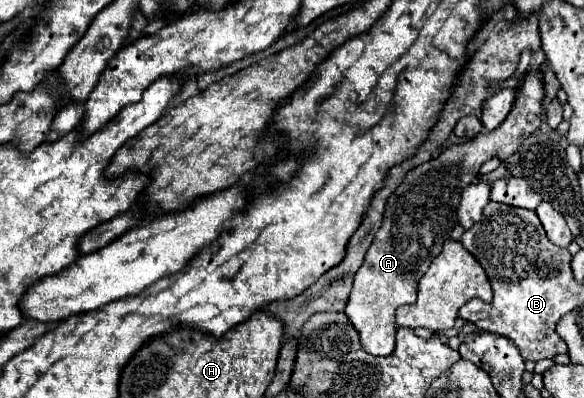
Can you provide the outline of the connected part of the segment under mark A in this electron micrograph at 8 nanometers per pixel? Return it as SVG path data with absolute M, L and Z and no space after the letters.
M538 70L524 78L524 86L516 94L516 102L506 120L492 132L480 132L474 140L446 148L438 158L416 166L394 190L386 202L384 220L366 252L366 260L354 276L354 288L346 304L346 316L360 336L362 348L372 356L390 356L394 352L396 316L394 310L402 304L414 302L418 280L424 276L432 258L442 250L444 238L458 224L458 204L462 190L478 176L480 166L498 156L510 158L516 148L542 122L542 76Z

